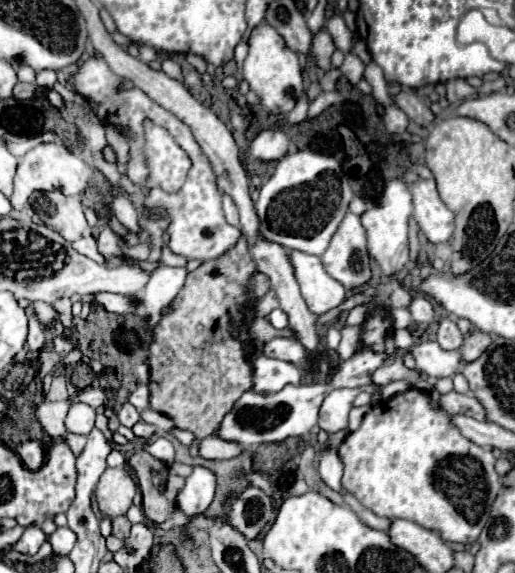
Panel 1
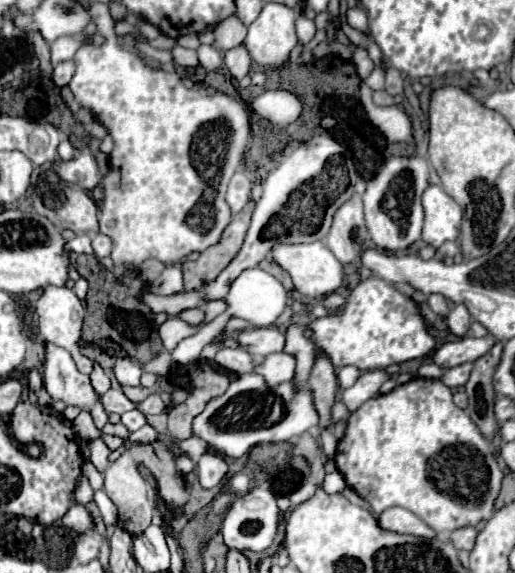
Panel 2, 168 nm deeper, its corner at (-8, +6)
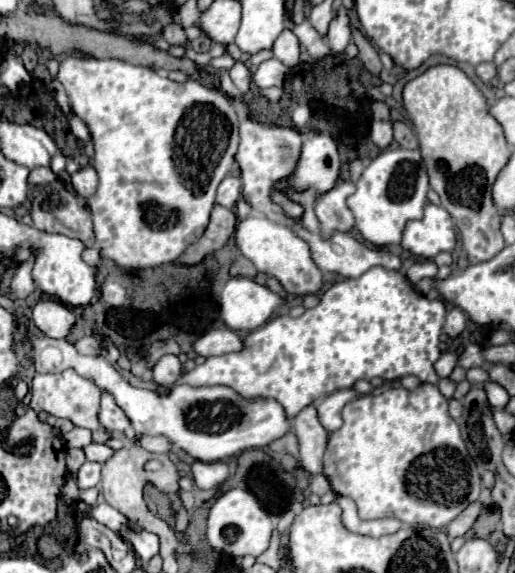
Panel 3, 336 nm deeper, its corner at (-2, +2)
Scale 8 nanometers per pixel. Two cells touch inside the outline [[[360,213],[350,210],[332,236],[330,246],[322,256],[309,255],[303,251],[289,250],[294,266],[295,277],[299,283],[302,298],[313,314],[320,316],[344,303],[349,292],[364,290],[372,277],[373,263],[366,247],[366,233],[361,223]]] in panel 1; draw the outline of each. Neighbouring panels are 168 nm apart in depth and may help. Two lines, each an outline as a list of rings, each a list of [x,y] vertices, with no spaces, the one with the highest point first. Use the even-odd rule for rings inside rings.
[[[354,210],[346,213],[336,233],[332,236],[330,246],[328,246],[324,254],[320,256],[320,260],[328,275],[342,283],[349,292],[366,289],[364,285],[368,285],[368,281],[370,281],[370,277],[372,277],[370,265],[373,267],[373,263],[371,258],[369,258],[366,247],[367,236],[364,226],[361,223],[361,217],[358,217],[359,214],[360,213],[356,211],[354,212]]]
[[[289,250],[289,257],[308,310],[320,316],[344,303],[349,291],[328,275],[320,256]]]

